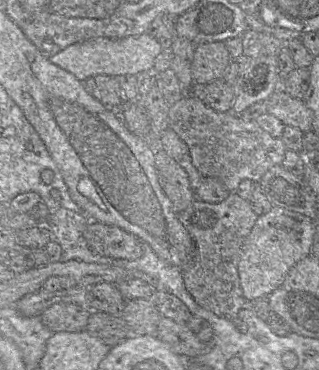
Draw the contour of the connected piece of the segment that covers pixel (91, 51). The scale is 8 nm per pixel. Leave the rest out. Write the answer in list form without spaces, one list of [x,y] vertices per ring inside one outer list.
[[[147,33],[121,39],[92,38],[74,43],[48,59],[51,63],[70,72],[78,80],[84,82],[97,75],[136,76],[143,71],[152,71],[155,59],[164,47],[165,44]]]

